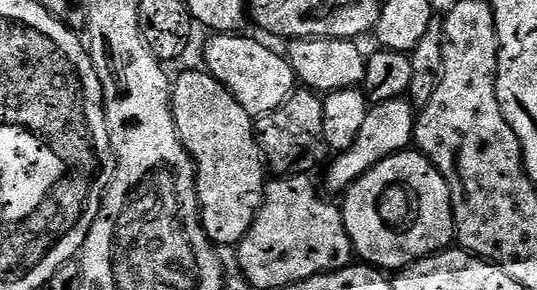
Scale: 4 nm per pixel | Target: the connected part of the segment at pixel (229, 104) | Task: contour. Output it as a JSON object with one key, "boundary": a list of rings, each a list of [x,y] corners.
{"boundary":[[[200,68],[189,69],[171,85],[173,103],[173,122],[179,139],[197,166],[197,202],[201,208],[201,226],[214,246],[230,245],[236,247],[251,231],[257,213],[265,201],[267,166],[257,142],[254,118],[249,116],[237,100],[225,89],[222,81],[216,81],[213,74]]]}

